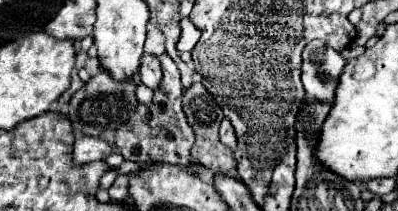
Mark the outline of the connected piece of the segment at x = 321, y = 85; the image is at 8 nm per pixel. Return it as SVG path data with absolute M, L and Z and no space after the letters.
M310 41L302 53L302 83L308 97L332 101L346 59L324 41Z

